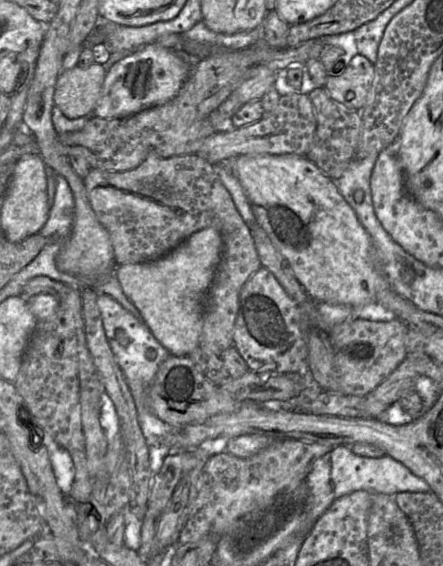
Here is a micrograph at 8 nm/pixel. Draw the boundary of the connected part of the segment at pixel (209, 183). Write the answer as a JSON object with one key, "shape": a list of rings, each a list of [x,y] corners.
{"shape":[[[150,154],[138,167],[127,171],[92,168],[84,178],[91,206],[110,235],[117,265],[137,264],[164,257],[192,234],[205,228],[215,228],[222,238],[222,256],[203,302],[203,327],[200,347],[217,356],[233,345],[233,330],[239,309],[242,286],[262,265],[250,228],[234,205],[213,165],[195,154],[162,158]]]}

